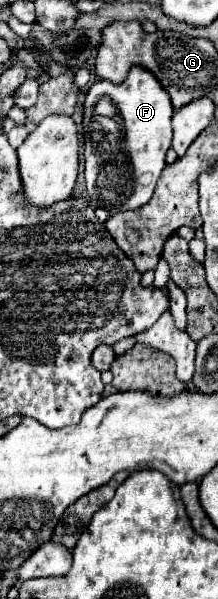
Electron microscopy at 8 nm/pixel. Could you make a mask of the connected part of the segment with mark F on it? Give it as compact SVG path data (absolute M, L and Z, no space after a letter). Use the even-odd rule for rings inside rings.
M134 65L130 69L126 81L114 85L112 81L96 81L90 85L86 91L84 99L84 173L86 173L86 189L88 195L94 203L94 207L102 207L108 213L120 213L128 209L138 209L146 205L154 193L154 187L160 179L162 169L166 167L166 151L170 149L172 143L172 119L174 107L170 105L170 95L162 85L156 81L156 77L140 67ZM108 95L112 103L118 107L122 119L124 119L124 157L122 163L116 165L114 153L108 155L108 159L102 159L100 149L92 143L92 115L94 115L94 105L98 103L100 97Z

